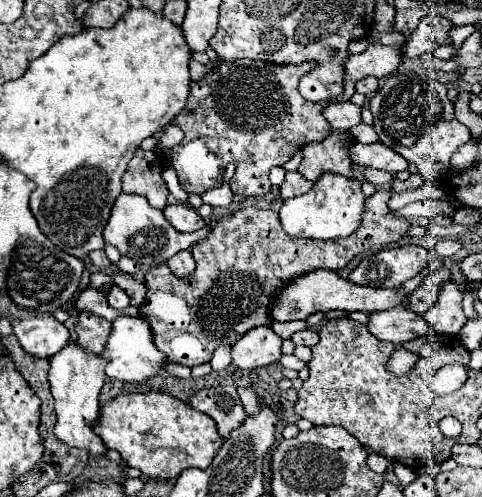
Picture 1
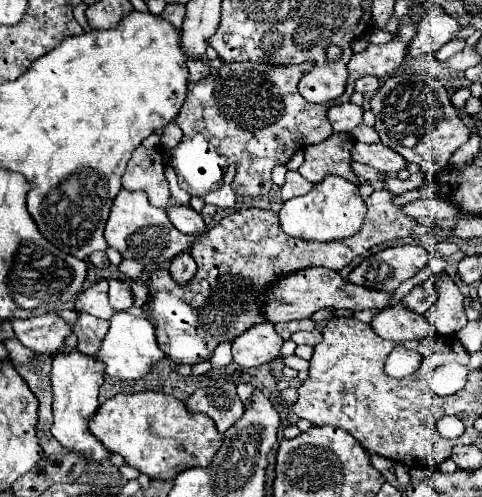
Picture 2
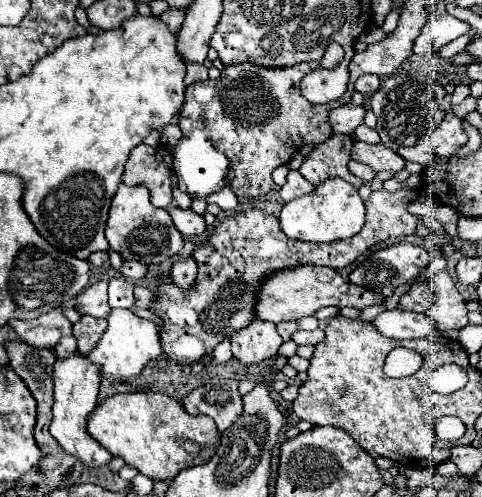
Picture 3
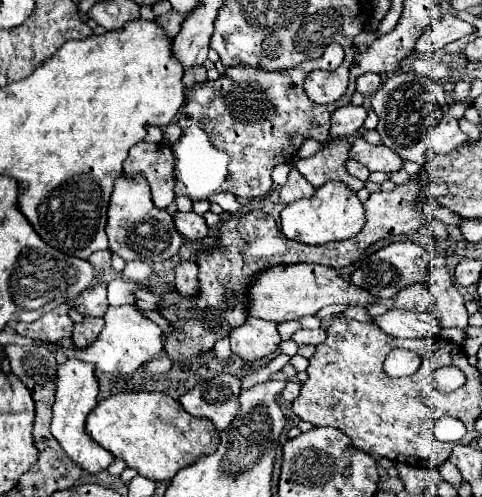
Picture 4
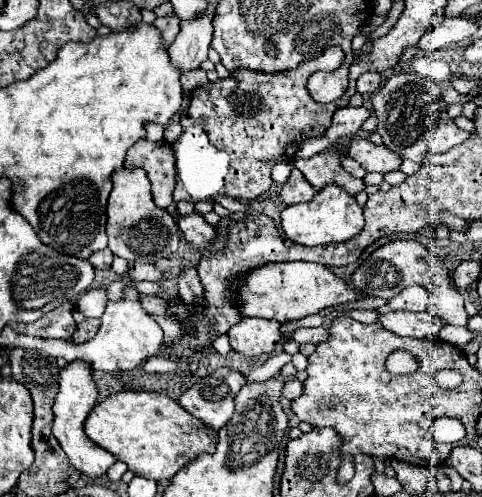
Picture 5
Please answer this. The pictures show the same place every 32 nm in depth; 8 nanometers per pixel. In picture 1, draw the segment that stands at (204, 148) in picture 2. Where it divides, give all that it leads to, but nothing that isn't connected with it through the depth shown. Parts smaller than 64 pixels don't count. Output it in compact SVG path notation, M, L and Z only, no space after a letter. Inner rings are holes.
M220 60L202 80L190 84L190 96L186 108L172 120L174 126L182 128L184 140L172 148L170 164L178 172L180 186L190 194L202 194L206 190L218 188L224 182L224 170L228 164L234 164L234 176L228 182L232 192L238 196L262 196L270 192L272 184L268 180L268 172L274 166L282 166L288 162L304 144L322 140L330 134L330 124L322 116L326 104L312 104L304 100L298 92L298 82L304 74L314 70L316 62L294 64L272 64L266 60L236 60L224 62Z

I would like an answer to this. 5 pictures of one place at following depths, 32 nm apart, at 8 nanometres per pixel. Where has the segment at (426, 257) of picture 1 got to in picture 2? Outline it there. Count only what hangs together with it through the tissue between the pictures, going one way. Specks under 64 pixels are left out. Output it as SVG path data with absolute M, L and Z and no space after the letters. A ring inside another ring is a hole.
M394 246L364 258L348 276L352 284L376 288L384 292L396 290L404 280L412 278L428 264L430 256L424 246Z

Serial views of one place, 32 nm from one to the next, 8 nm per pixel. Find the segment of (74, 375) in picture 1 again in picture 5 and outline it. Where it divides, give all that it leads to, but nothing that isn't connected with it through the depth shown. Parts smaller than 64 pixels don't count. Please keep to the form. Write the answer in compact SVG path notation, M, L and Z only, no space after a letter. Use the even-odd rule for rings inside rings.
M80 360L68 362L62 370L60 370L60 380L58 380L58 396L54 402L54 422L52 422L52 434L54 438L60 442L62 450L68 454L70 462L74 464L74 468L78 468L82 474L90 476L90 478L98 478L102 474L106 474L106 470L116 462L116 458L96 446L86 434L84 434L84 420L90 414L90 410L96 406L96 382L92 380L92 368Z

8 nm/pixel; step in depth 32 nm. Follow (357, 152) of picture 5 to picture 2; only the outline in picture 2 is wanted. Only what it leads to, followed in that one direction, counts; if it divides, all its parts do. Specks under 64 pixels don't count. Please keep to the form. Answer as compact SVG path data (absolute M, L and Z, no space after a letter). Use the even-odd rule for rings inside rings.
M356 142L352 148L352 160L360 164L368 164L380 172L390 172L390 174L404 170L408 164L400 154L396 154L392 148L384 146L382 142L376 142L376 144Z

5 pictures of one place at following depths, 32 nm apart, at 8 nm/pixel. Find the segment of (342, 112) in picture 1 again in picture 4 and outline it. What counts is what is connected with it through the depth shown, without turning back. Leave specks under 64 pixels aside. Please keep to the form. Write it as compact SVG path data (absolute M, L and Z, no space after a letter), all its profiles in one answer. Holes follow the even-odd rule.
M348 104L348 106L336 108L336 110L332 112L330 120L332 120L330 138L336 138L336 136L352 136L352 134L356 134L356 130L364 124L364 120L366 120L366 110L364 110L362 106Z

